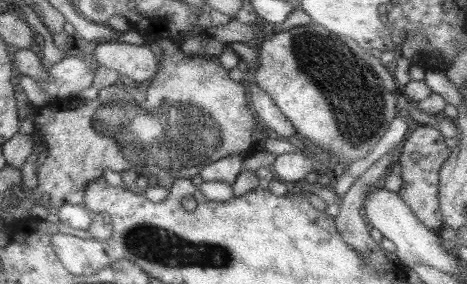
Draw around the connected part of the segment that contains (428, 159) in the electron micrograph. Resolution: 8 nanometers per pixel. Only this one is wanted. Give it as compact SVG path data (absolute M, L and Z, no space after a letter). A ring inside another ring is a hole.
M415 125L409 137L401 143L401 156L397 162L401 167L401 186L397 195L407 203L413 215L437 235L442 235L444 227L438 203L438 173L443 162L450 156L450 148L445 145L443 138L431 126Z

